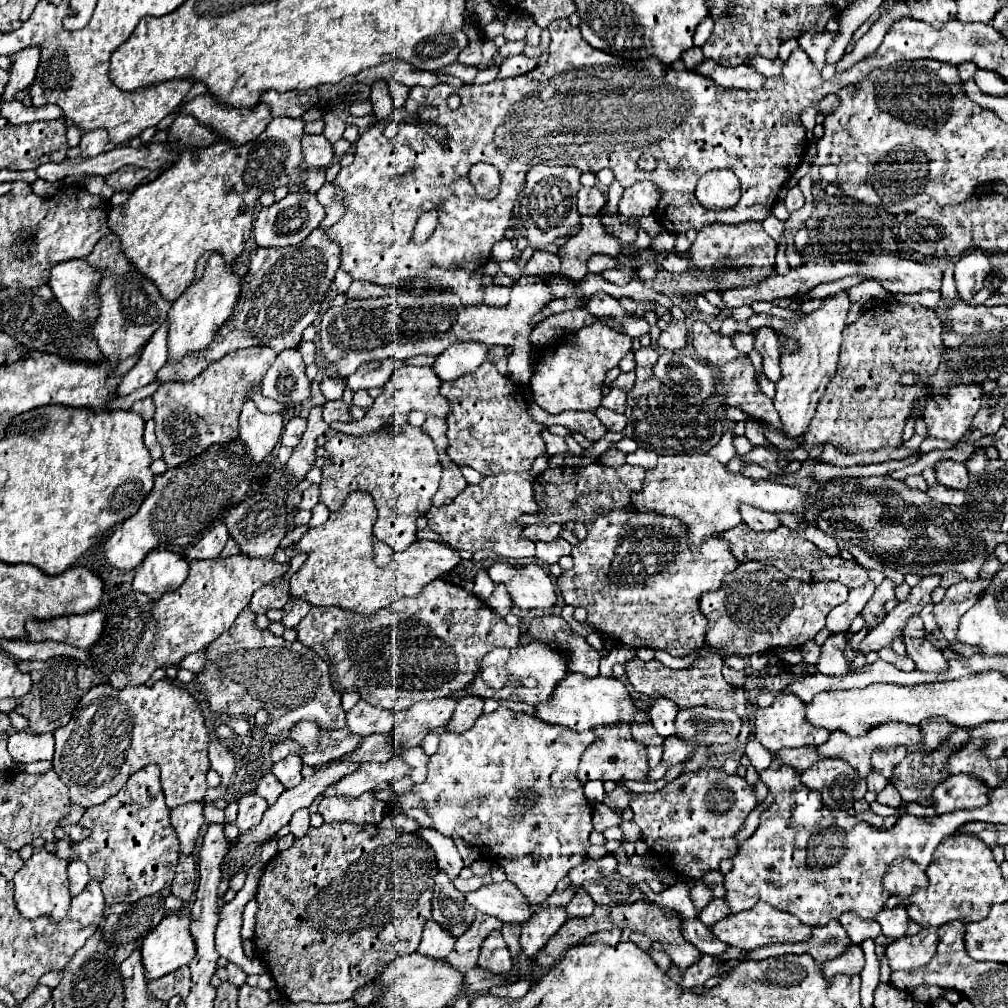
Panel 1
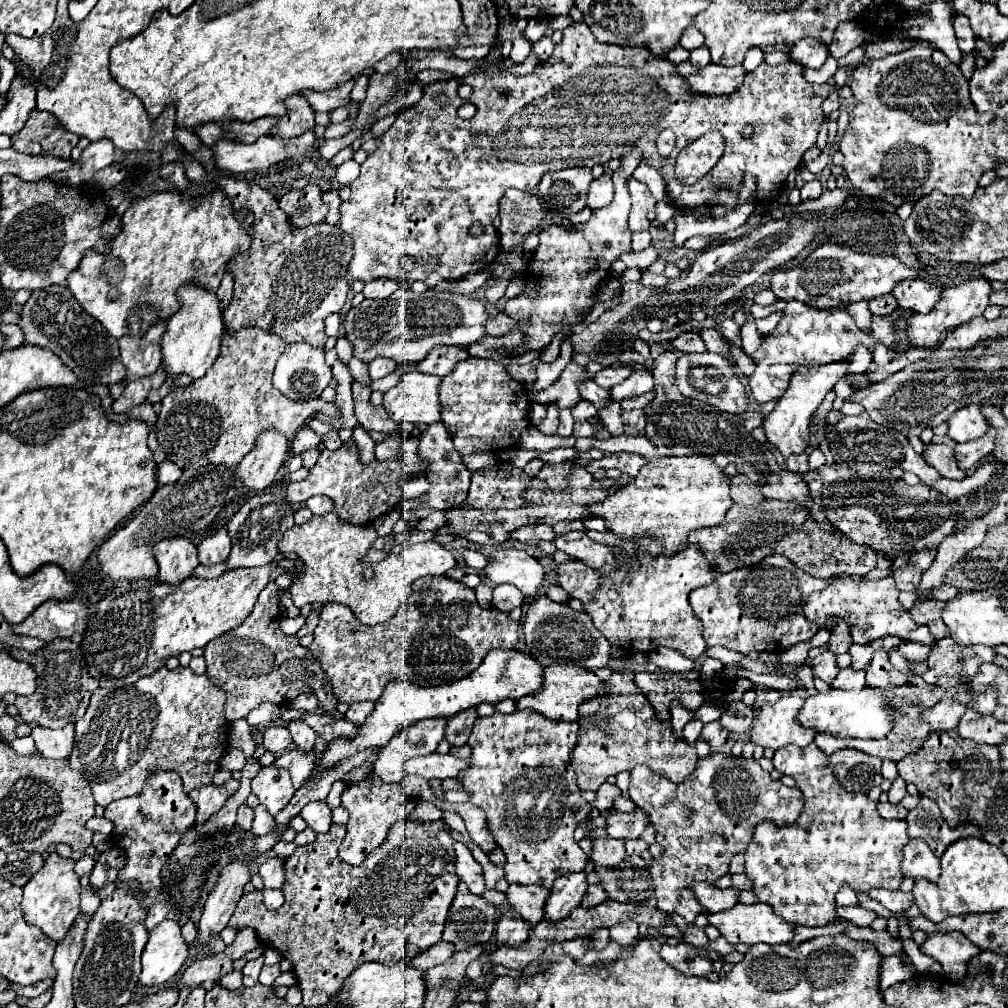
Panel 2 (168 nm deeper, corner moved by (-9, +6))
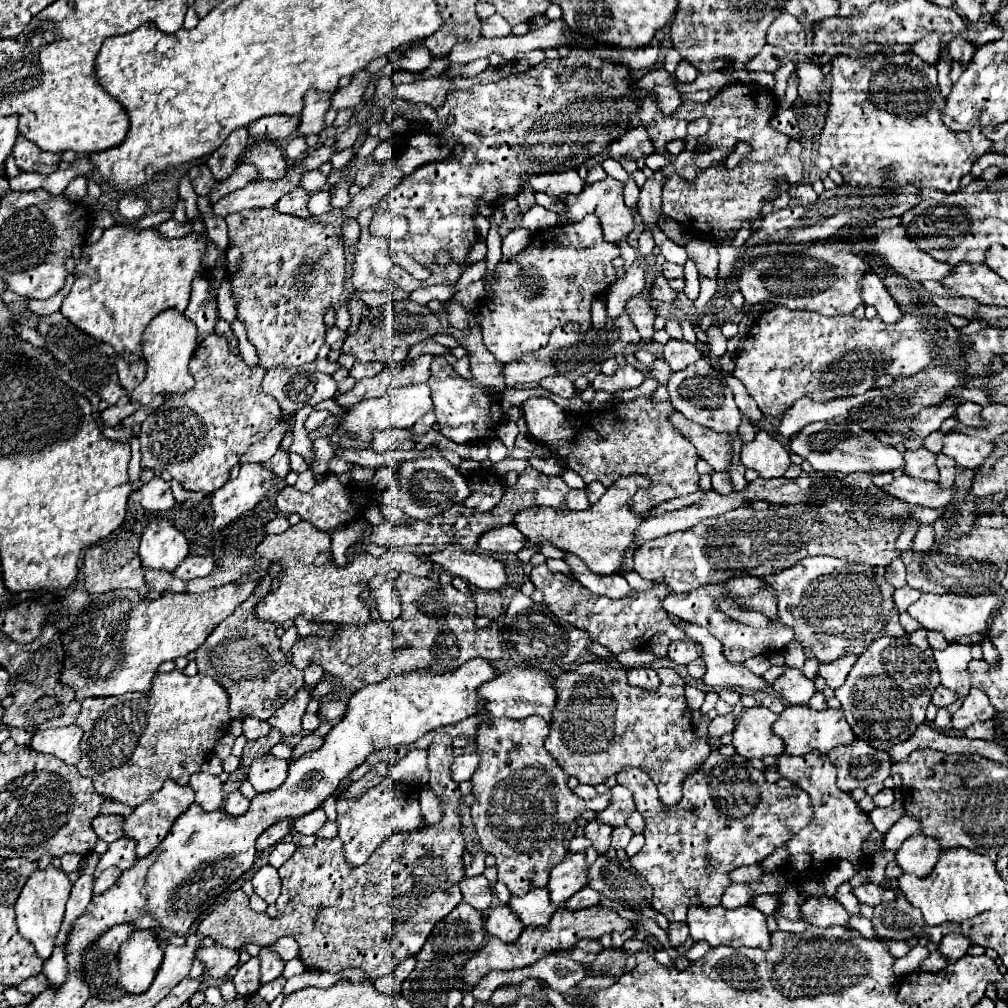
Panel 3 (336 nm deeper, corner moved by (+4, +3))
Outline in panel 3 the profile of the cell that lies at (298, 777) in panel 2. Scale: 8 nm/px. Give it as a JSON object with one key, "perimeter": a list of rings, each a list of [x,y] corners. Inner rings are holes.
{"perimeter":[[[308,734],[302,738],[302,742],[294,748],[294,756],[290,760],[296,760],[300,754],[304,752],[314,752],[316,748],[320,748],[324,744],[324,738],[322,736],[316,736],[316,734]]]}

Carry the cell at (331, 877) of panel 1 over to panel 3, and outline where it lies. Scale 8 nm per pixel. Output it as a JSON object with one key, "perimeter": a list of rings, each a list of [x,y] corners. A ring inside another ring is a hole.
{"perimeter":[[[436,734],[432,746],[428,748],[428,766],[430,766],[430,782],[428,786],[436,792],[444,806],[444,818],[438,824],[432,824],[424,830],[392,834],[362,866],[352,866],[344,860],[344,844],[340,838],[332,840],[316,840],[314,846],[296,848],[296,852],[282,864],[280,880],[282,894],[278,896],[278,918],[270,918],[266,914],[258,914],[248,906],[248,898],[242,890],[234,890],[224,902],[216,904],[212,912],[200,922],[198,936],[200,940],[210,936],[216,944],[222,944],[232,950],[240,950],[244,944],[252,942],[258,946],[268,946],[276,938],[292,936],[300,946],[300,960],[308,970],[320,972],[340,972],[348,966],[360,966],[368,972],[370,980],[386,976],[394,966],[404,962],[408,956],[414,956],[424,946],[436,922],[440,922],[456,904],[462,902],[462,892],[458,882],[464,876],[462,854],[466,850],[464,836],[460,826],[460,790],[458,784],[450,776],[454,754],[452,740],[446,734]]]}

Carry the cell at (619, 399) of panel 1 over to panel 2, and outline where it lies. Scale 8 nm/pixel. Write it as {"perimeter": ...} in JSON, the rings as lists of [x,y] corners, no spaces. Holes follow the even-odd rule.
{"perimeter":[[[633,371],[623,383],[611,389],[611,397],[615,401],[623,401],[627,397],[639,397],[653,389],[653,375],[649,371]]]}

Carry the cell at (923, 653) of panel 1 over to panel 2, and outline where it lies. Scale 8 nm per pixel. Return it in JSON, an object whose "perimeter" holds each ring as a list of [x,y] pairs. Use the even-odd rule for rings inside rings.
{"perimeter":[[[841,575],[841,579],[837,579],[827,589],[817,591],[807,597],[807,603],[803,607],[803,615],[809,621],[815,621],[819,627],[827,627],[827,629],[831,629],[839,617],[845,617],[851,627],[853,641],[861,643],[861,645],[865,645],[873,639],[885,637],[885,635],[897,635],[903,641],[915,641],[921,645],[935,647],[937,641],[933,639],[931,631],[925,625],[917,625],[911,619],[909,611],[901,607],[897,597],[899,597],[899,589],[897,589],[893,577],[863,583],[863,581],[853,581],[849,575]]]}

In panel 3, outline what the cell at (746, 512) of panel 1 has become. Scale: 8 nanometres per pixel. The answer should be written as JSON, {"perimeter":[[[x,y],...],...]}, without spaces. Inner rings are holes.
{"perimeter":[[[714,472],[714,474],[712,474],[712,488],[714,488],[718,494],[728,494],[728,492],[732,492],[732,482],[730,482],[728,472]]]}

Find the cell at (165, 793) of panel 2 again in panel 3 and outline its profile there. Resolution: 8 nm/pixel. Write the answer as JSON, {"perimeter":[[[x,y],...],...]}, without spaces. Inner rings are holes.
{"perimeter":[[[166,780],[164,786],[162,786],[162,790],[156,792],[156,796],[148,798],[144,804],[140,804],[132,812],[132,816],[124,818],[124,832],[138,842],[138,858],[148,856],[164,840],[164,836],[172,828],[174,820],[180,814],[184,814],[190,808],[190,804],[194,804],[194,792],[192,792],[192,788],[190,786],[180,786],[174,780]]]}

